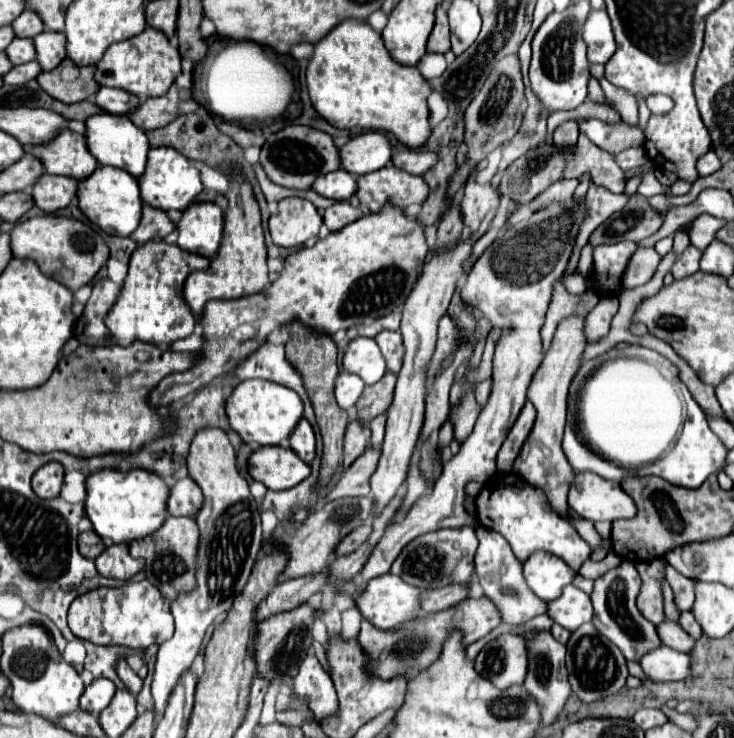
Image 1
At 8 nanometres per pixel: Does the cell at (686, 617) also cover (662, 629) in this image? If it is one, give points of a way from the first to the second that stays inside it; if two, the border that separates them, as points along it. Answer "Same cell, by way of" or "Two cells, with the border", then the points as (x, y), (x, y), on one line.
Two cells, with the border (678, 622), (681, 625), (681, 628), (683, 628), (683, 630), (685, 630), (685, 632), (696, 641)

